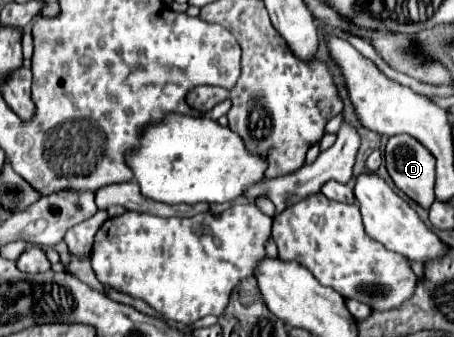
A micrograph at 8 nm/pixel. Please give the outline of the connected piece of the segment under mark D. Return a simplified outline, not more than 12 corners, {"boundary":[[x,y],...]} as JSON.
{"boundary":[[410,134],[386,144],[394,184],[430,208],[434,158]]}

